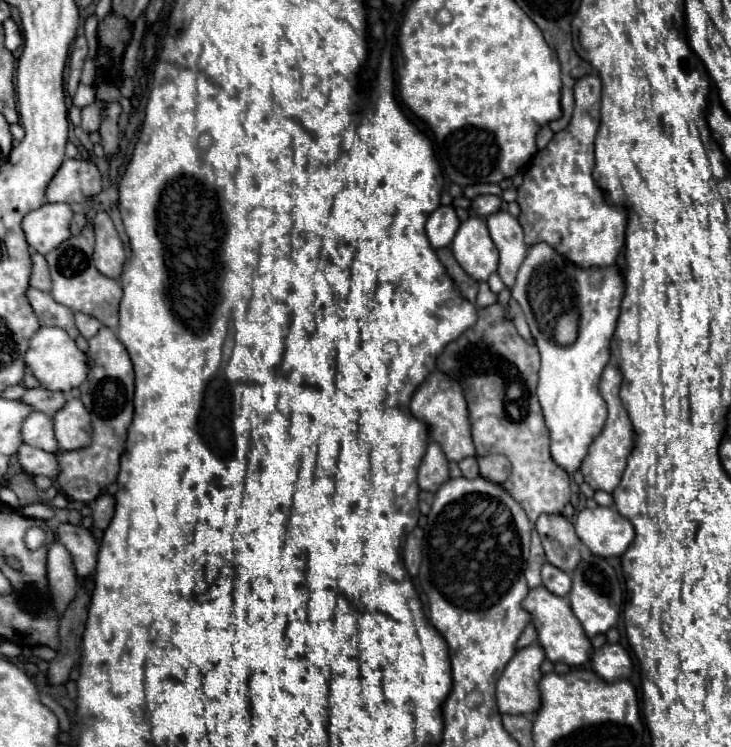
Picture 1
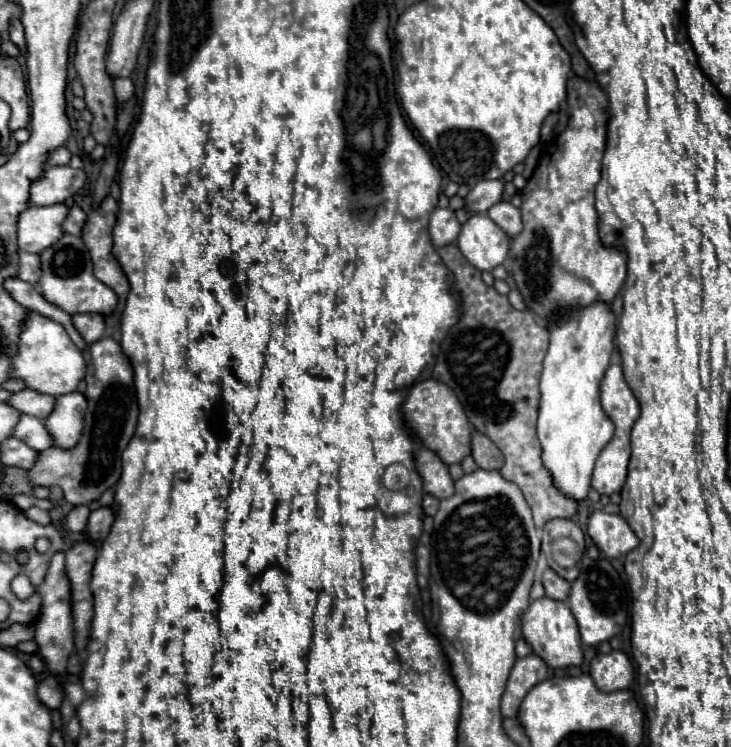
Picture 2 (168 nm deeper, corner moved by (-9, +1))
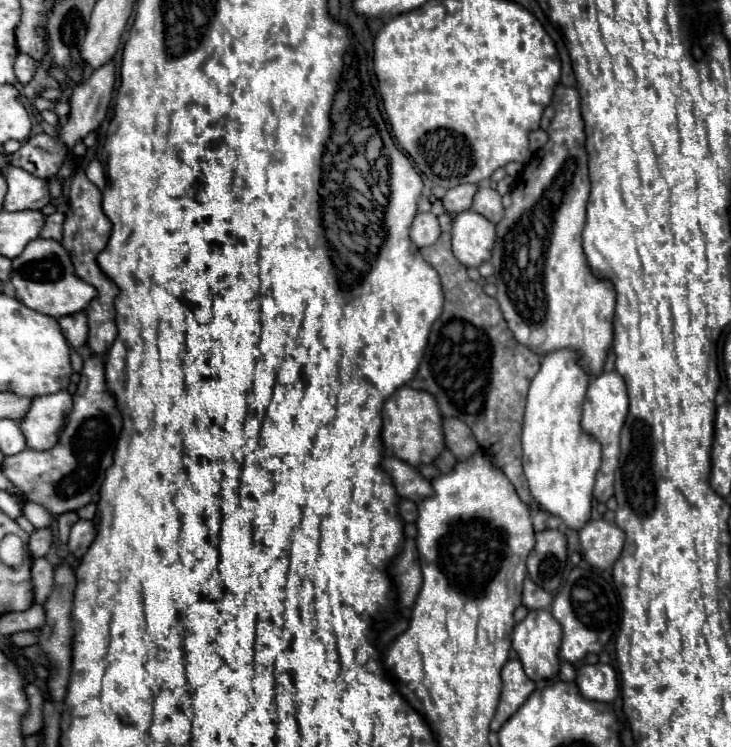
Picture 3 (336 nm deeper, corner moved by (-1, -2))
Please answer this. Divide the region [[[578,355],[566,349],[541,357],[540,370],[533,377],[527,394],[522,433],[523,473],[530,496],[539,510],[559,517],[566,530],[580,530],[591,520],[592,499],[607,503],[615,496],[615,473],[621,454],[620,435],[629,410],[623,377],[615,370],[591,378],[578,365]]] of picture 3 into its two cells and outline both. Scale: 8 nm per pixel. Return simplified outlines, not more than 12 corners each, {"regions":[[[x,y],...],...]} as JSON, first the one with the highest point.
{"regions":[[[566,349],[527,394],[523,473],[566,530],[591,520],[601,446],[580,425],[591,377]],[[615,370],[591,378],[580,425],[601,446],[593,498],[615,496],[629,410]]]}

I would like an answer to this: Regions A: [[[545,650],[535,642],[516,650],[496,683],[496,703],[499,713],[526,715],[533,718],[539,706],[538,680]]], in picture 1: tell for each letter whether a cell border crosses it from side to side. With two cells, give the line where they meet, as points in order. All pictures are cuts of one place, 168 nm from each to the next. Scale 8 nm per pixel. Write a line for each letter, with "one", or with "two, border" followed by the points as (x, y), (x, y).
A: one

